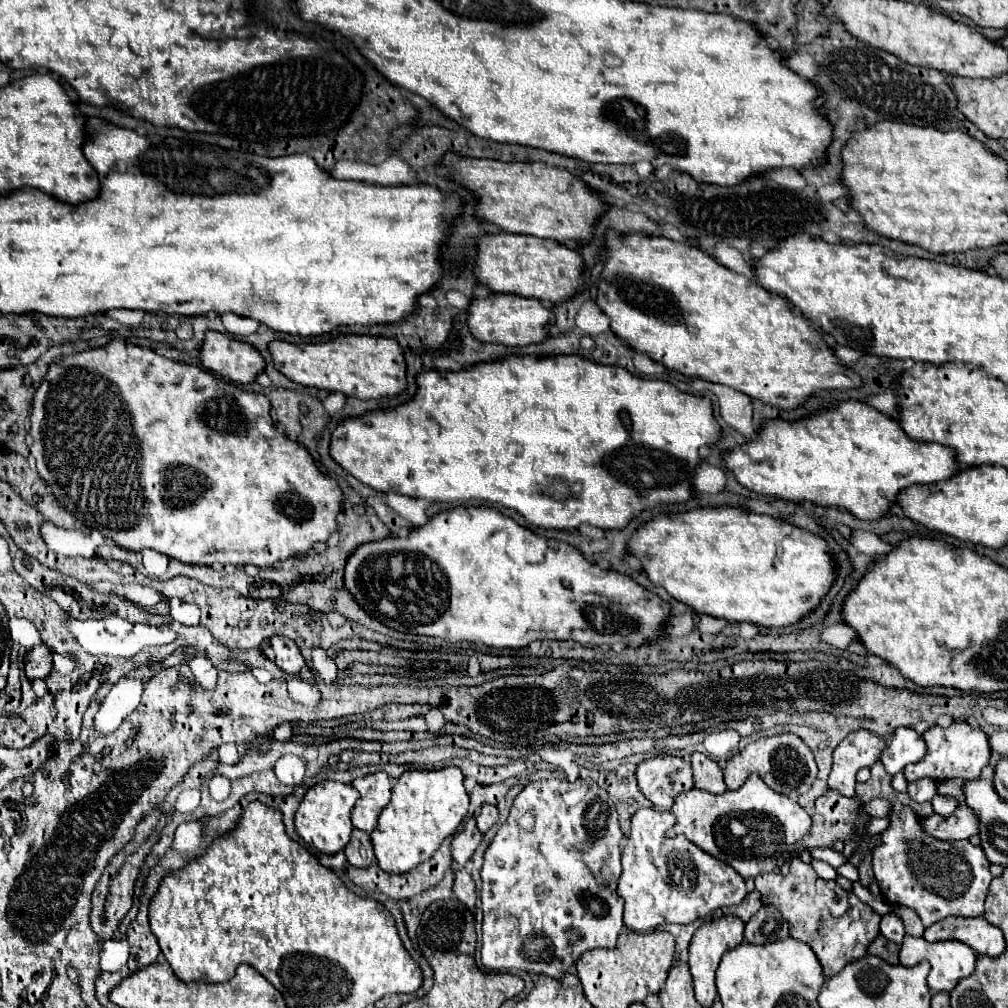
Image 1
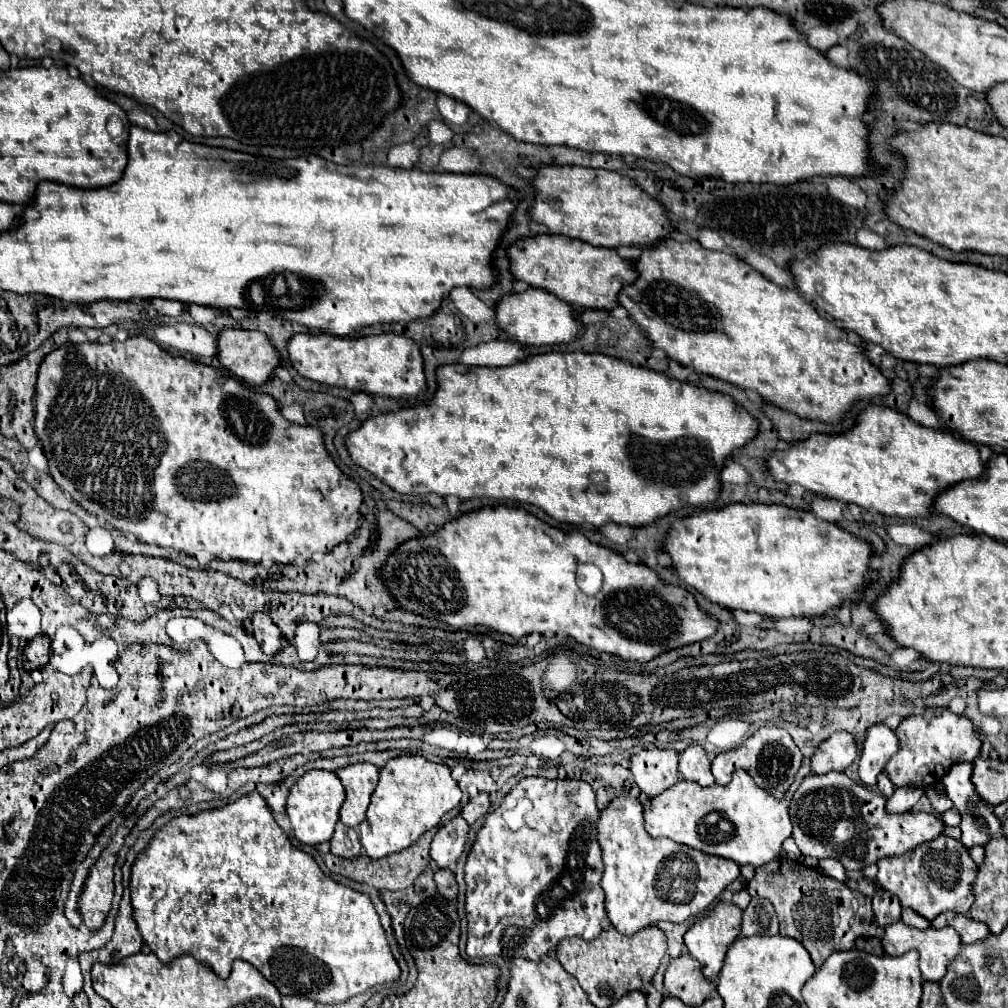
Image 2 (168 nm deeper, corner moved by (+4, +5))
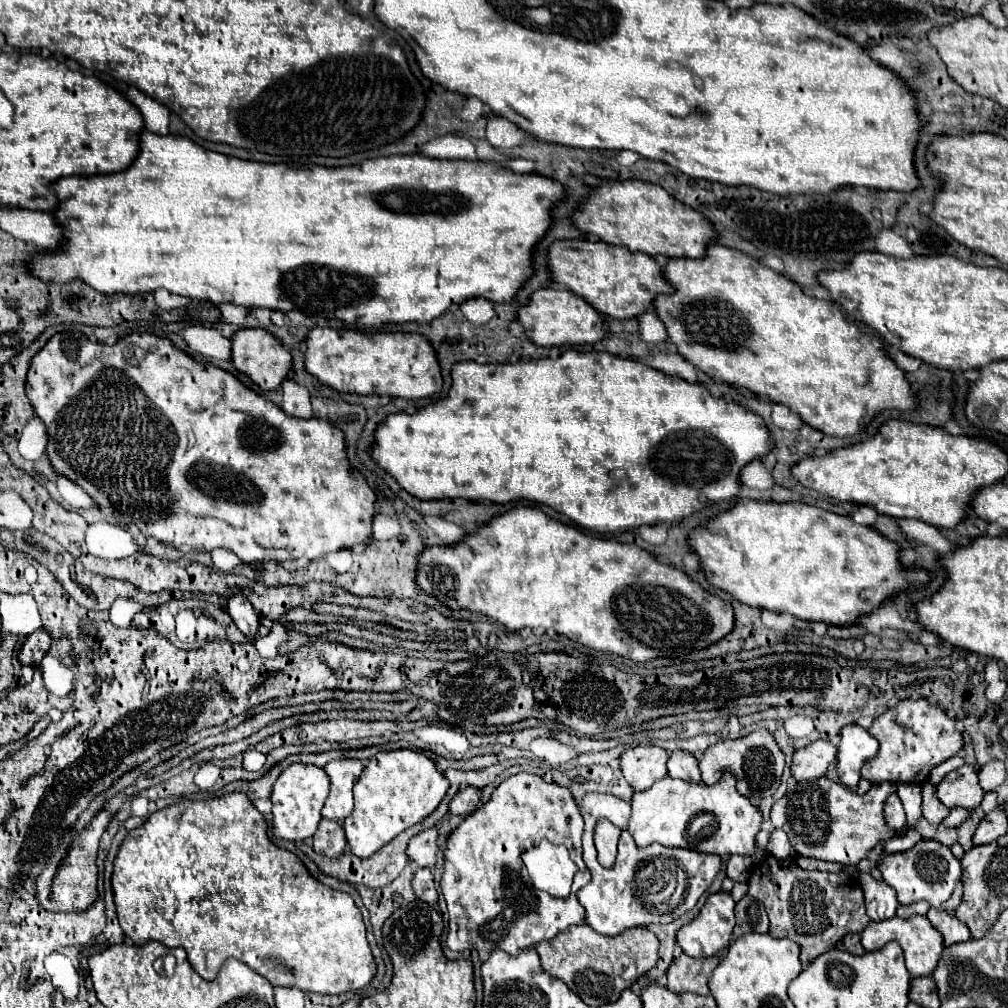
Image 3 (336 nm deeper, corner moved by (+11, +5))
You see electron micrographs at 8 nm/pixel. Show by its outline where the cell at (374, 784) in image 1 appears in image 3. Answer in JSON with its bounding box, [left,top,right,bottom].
[321,759,363,823]

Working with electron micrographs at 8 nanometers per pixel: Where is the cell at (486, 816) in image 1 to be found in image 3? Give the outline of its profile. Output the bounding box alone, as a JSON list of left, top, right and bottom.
[449,787,481,815]

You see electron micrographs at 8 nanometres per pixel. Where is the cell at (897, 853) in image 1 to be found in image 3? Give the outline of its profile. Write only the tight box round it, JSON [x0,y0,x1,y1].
[879,841,961,911]

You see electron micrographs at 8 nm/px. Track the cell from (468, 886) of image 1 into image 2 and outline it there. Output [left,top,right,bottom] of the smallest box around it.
[436,869,458,901]

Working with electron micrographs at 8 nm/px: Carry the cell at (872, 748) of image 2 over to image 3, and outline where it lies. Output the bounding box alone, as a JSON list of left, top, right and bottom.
[837,725,877,787]

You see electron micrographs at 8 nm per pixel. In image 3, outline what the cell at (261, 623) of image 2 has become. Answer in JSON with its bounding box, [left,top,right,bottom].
[225,593,259,639]

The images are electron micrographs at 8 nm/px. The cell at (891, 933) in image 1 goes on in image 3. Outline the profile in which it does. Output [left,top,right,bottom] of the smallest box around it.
[859,871,899,921]

